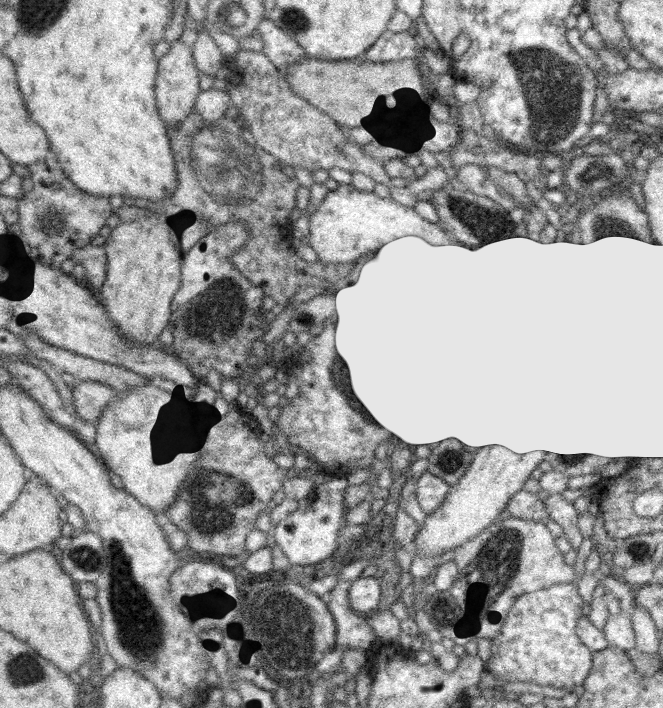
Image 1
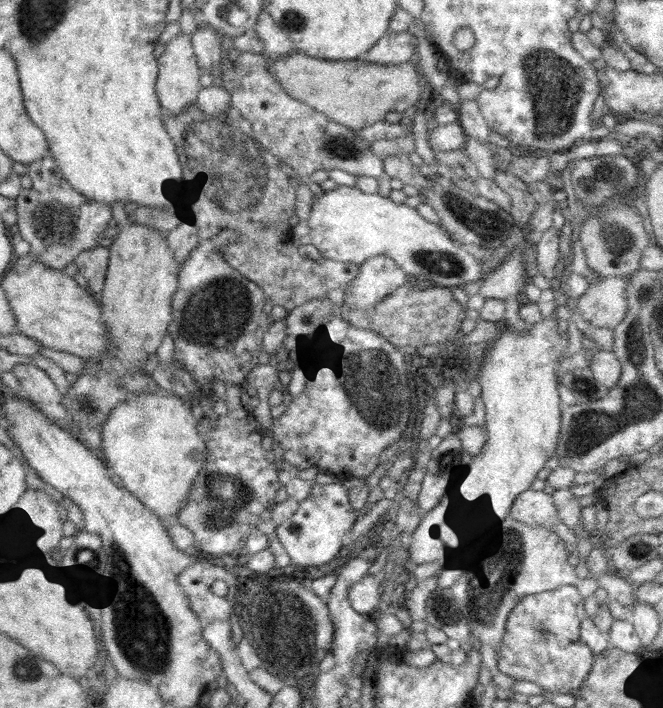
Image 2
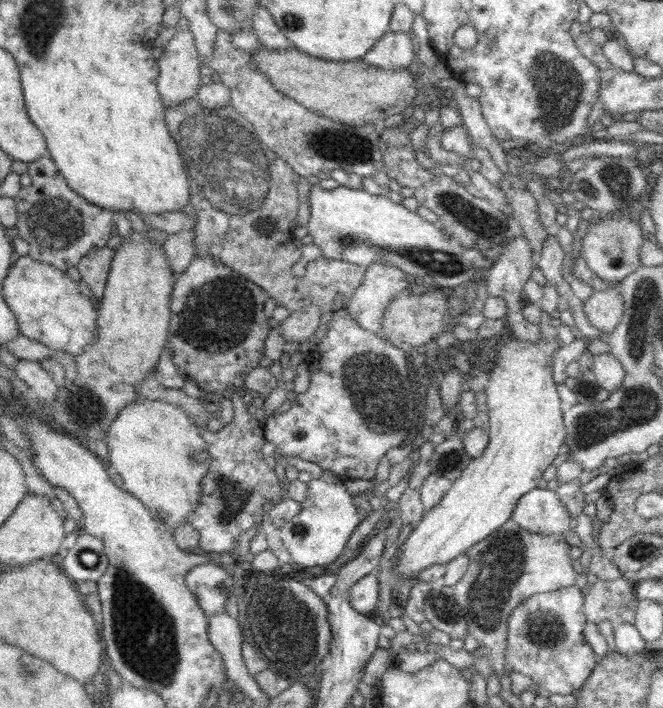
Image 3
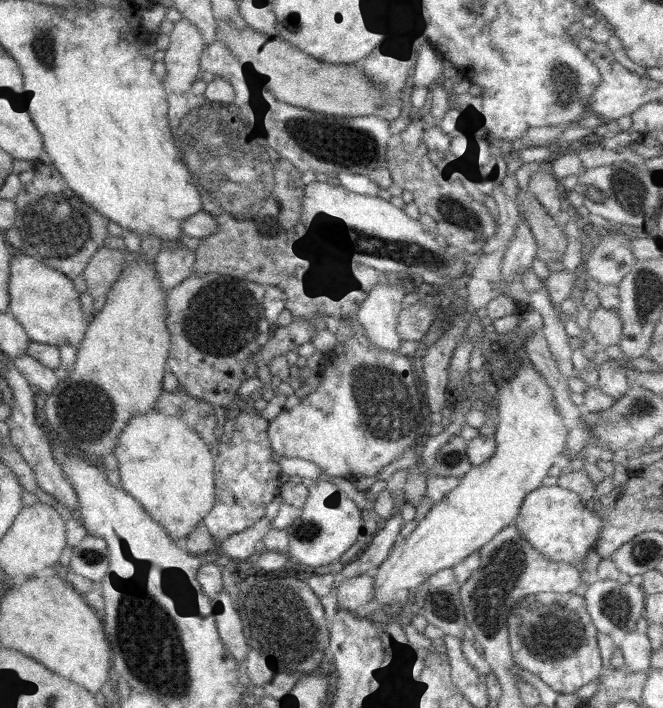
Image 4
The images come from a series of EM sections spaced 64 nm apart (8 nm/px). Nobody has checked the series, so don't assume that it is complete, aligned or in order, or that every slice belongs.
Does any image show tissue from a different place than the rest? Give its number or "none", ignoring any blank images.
none

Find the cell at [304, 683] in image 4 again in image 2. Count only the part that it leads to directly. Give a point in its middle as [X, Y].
[288, 701]

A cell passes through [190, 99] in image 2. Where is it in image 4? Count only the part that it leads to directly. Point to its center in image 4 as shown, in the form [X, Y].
[183, 56]

